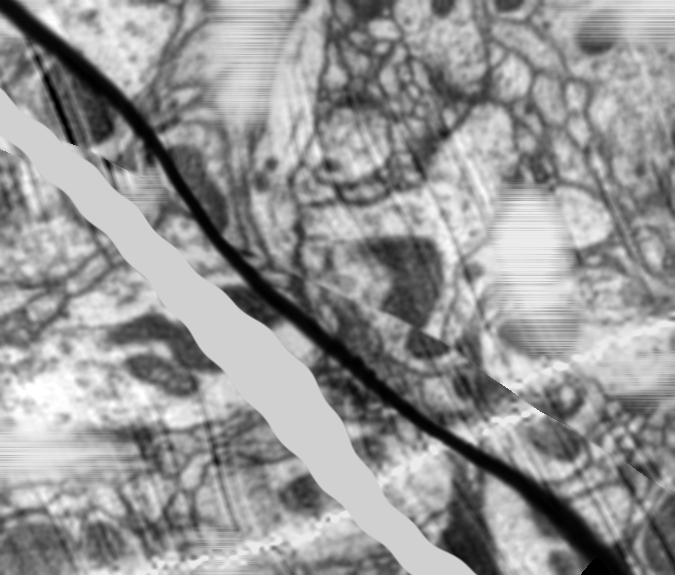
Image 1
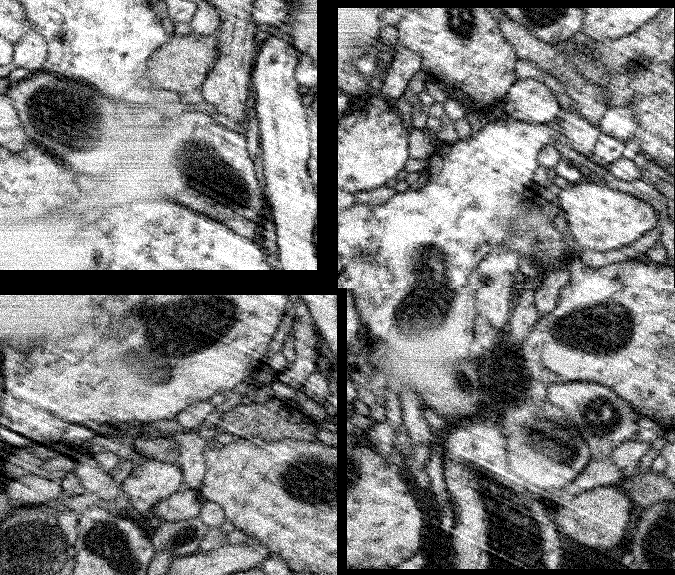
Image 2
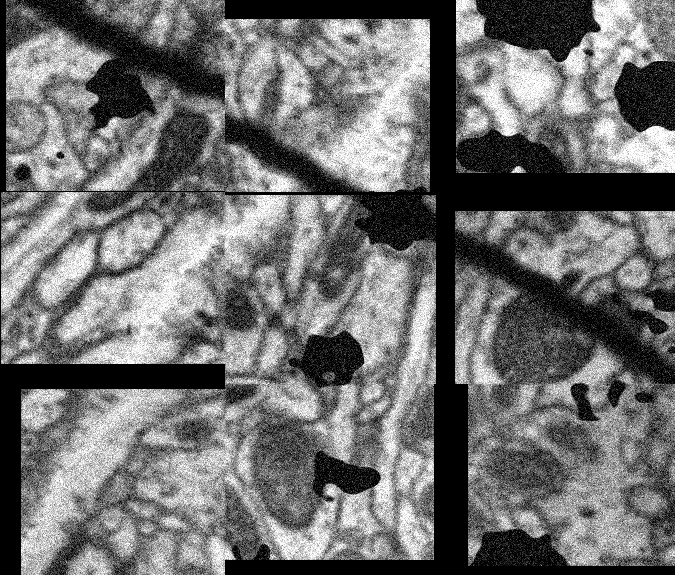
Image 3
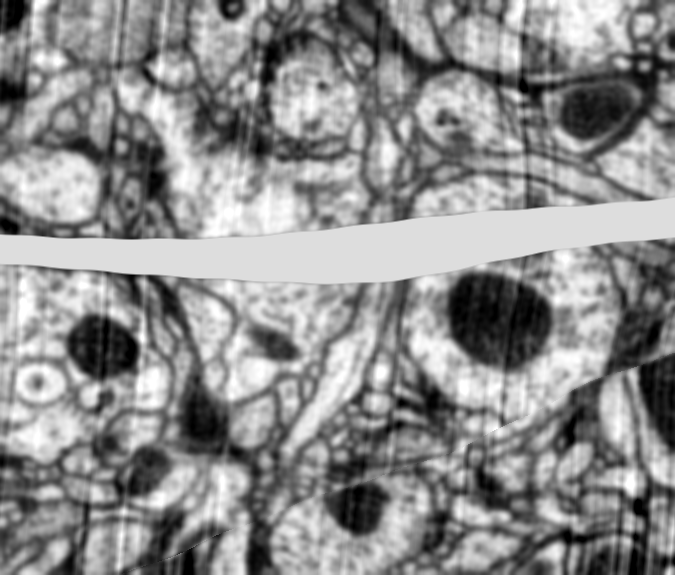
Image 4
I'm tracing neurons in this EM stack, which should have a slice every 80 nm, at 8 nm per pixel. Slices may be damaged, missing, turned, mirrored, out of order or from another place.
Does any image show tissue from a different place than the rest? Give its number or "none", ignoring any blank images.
3

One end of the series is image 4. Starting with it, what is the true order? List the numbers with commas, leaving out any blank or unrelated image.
4, 2, 1

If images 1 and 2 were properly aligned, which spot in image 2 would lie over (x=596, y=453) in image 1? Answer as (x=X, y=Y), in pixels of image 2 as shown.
(x=595, y=455)

